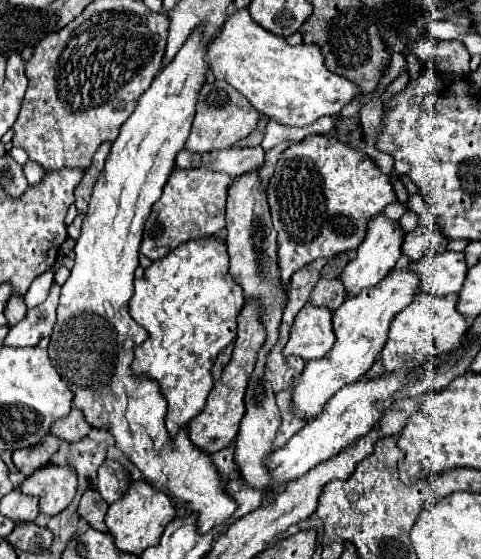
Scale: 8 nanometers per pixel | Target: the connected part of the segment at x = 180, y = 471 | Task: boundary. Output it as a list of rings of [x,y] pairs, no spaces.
[[[202,26],[192,30],[180,52],[174,56],[170,64],[166,64],[158,76],[152,80],[150,88],[140,96],[136,110],[120,128],[118,138],[112,144],[112,150],[106,158],[106,166],[100,172],[100,178],[94,186],[90,206],[86,218],[82,222],[82,234],[76,242],[76,264],[72,268],[70,278],[62,286],[62,296],[58,304],[58,320],[54,326],[54,336],[50,338],[48,354],[52,358],[54,368],[62,374],[64,382],[74,392],[74,406],[82,410],[88,424],[94,428],[108,430],[116,446],[126,454],[126,458],[144,474],[144,478],[170,496],[174,506],[182,506],[188,514],[196,514],[198,532],[208,534],[212,528],[224,524],[230,516],[234,516],[238,504],[228,496],[224,488],[224,480],[220,480],[220,472],[212,468],[212,456],[200,450],[188,436],[188,426],[180,428],[176,436],[168,436],[166,432],[166,406],[168,400],[160,392],[160,384],[148,376],[138,376],[132,372],[134,350],[148,338],[148,332],[132,320],[128,314],[128,302],[134,294],[134,270],[138,268],[138,254],[142,242],[142,228],[156,200],[162,196],[162,188],[174,170],[176,154],[184,148],[188,140],[188,132],[192,126],[192,116],[196,116],[196,96],[206,82],[208,52],[210,42],[202,38]]]

